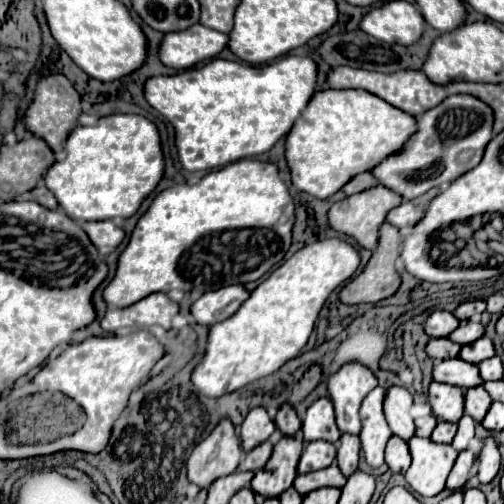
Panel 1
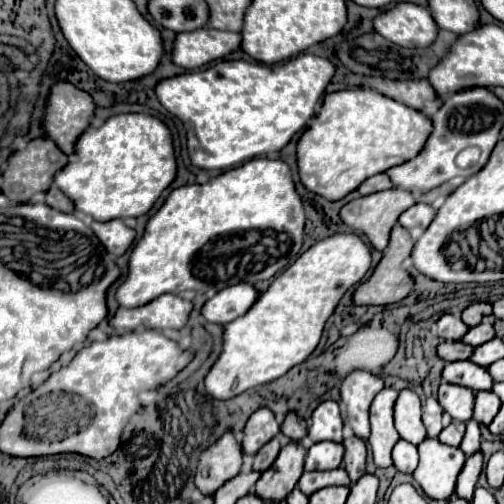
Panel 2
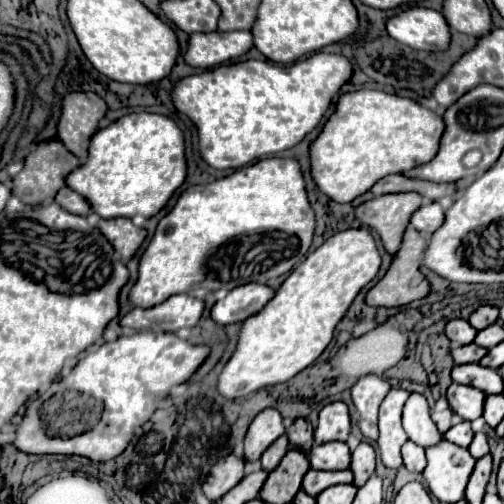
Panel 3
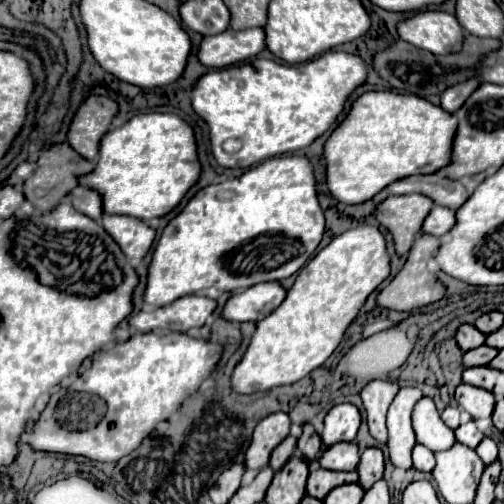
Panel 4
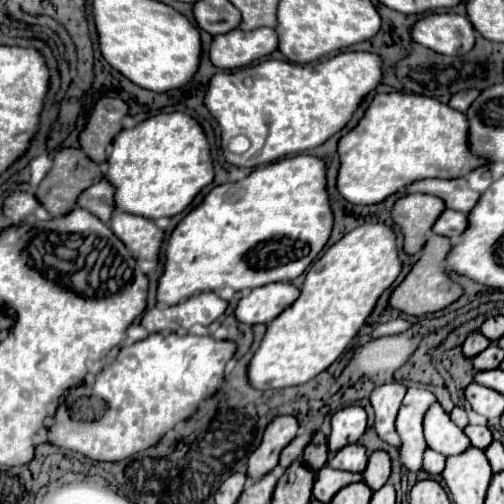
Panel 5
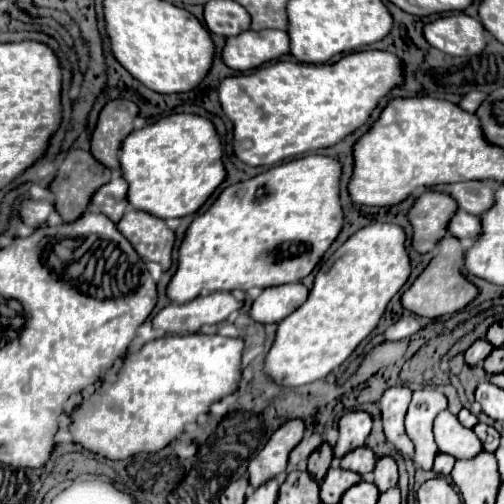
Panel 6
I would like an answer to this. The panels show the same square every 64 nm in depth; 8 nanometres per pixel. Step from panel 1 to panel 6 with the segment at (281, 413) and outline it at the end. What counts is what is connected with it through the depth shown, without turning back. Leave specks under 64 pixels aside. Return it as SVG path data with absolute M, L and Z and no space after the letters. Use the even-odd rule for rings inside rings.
M322 442L320 448L316 448L312 452L312 456L308 456L308 472L316 478L316 480L322 480L330 462L332 462L334 454L332 454L332 446L328 442Z

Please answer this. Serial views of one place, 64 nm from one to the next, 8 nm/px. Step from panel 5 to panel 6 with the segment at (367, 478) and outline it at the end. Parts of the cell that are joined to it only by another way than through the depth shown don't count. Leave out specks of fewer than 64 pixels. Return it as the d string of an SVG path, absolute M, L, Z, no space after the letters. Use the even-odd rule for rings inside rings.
M380 456L376 458L376 468L372 470L374 476L374 484L380 492L386 492L388 488L396 486L398 482L398 468L396 462L390 456Z

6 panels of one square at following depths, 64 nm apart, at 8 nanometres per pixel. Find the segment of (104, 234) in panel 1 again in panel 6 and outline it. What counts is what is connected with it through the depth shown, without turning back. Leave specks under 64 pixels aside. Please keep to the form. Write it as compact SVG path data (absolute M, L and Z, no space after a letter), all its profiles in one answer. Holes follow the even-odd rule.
M128 208L116 226L142 260L158 262L164 270L170 268L174 232L164 224L164 220Z

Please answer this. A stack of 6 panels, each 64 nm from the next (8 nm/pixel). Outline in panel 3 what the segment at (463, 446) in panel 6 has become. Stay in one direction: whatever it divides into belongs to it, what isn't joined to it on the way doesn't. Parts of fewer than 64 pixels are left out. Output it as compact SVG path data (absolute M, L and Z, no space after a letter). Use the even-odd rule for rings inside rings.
M412 392L404 404L402 414L404 432L408 432L408 438L416 442L418 446L432 446L442 440L442 434L436 430L434 422L430 420L430 406L422 394Z

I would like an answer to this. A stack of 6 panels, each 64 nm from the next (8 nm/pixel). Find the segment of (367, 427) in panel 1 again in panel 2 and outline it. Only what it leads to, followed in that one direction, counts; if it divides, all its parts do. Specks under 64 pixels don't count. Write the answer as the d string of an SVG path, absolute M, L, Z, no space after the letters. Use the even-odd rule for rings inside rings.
M382 388L374 396L372 408L368 410L370 412L372 434L368 436L366 444L372 452L372 460L378 468L386 468L386 466L392 464L390 450L396 444L396 440L400 438L398 432L394 430L394 422L392 422L392 406L394 406L396 396L398 396L398 390Z

